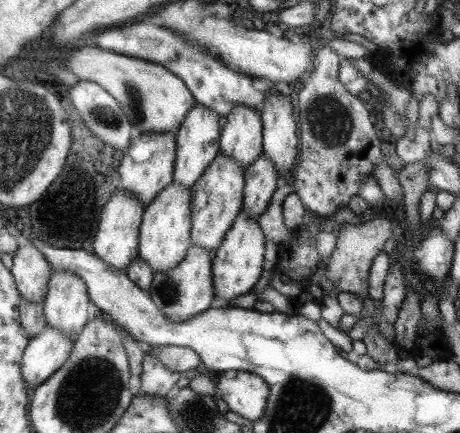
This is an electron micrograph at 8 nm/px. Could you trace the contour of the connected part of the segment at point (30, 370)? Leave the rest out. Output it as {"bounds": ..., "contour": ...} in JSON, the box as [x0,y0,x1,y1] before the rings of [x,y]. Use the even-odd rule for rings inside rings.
{"bounds":[20,327,73,389],"contour":[[[47,327],[29,338],[22,361],[20,375],[30,389],[44,383],[70,356],[73,340],[60,331]]]}

